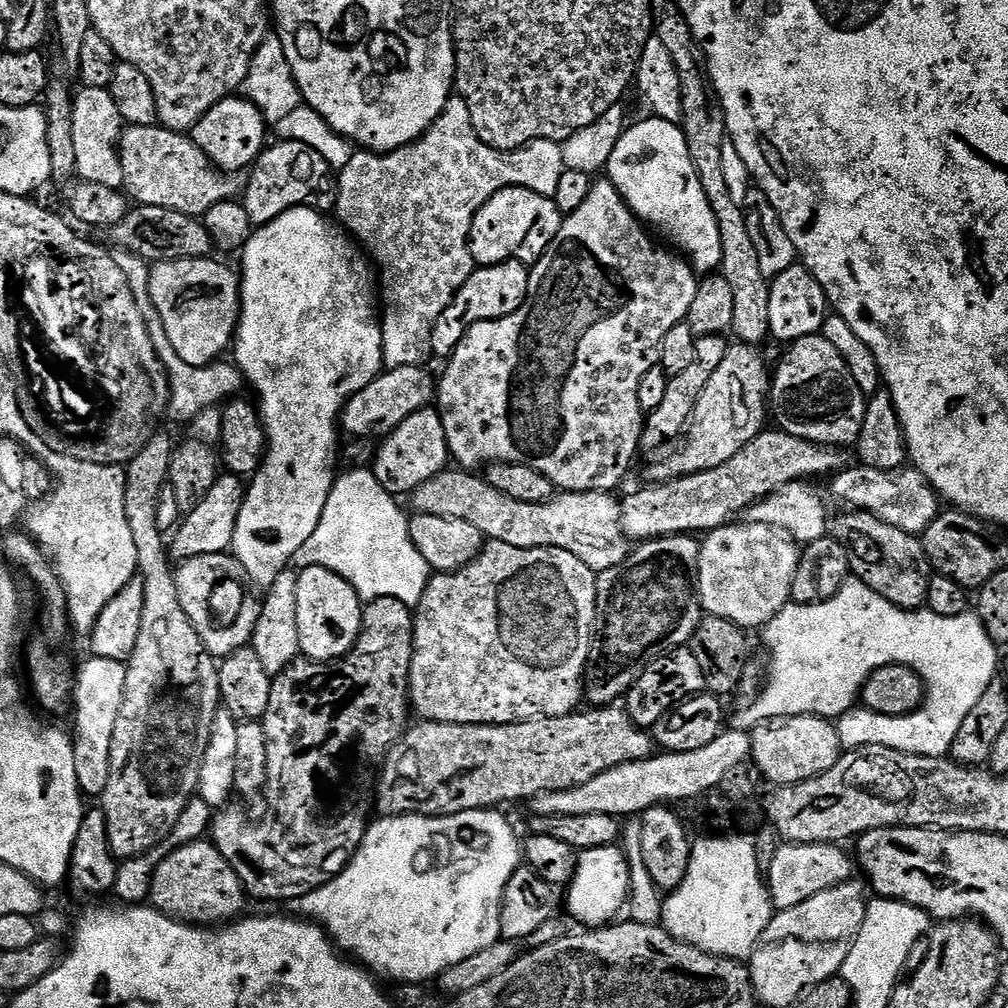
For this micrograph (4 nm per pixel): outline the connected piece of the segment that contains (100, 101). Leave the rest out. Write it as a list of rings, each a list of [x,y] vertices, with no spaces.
[[[81,87],[73,95],[74,150],[77,154],[76,175],[86,182],[98,182],[98,186],[124,188],[124,175],[120,161],[120,133],[126,125],[118,114],[111,91],[107,88]]]

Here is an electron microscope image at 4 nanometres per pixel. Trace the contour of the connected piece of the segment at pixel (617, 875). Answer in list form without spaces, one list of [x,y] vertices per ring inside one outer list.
[[[619,847],[599,848],[580,852],[574,860],[574,871],[567,885],[568,906],[566,912],[589,929],[603,928],[615,921],[616,916],[629,903],[631,870],[628,860]]]

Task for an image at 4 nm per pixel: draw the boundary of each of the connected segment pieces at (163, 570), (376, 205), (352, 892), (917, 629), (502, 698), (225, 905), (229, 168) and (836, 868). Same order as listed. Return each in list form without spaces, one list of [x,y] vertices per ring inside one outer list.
[[[157,431],[152,441],[142,448],[135,458],[126,464],[126,522],[130,522],[130,534],[138,549],[138,578],[144,583],[142,626],[138,630],[138,643],[134,654],[126,662],[126,690],[122,698],[122,710],[118,710],[118,722],[114,722],[114,742],[110,742],[110,778],[106,778],[106,790],[98,797],[99,807],[104,809],[106,834],[112,847],[113,857],[129,860],[140,856],[165,840],[182,810],[197,795],[200,786],[202,758],[206,758],[206,746],[210,746],[210,730],[214,718],[221,711],[220,687],[218,686],[217,657],[209,654],[198,638],[198,630],[190,626],[182,602],[178,602],[178,586],[170,548],[165,533],[158,526],[158,494],[168,484],[168,471],[172,461],[174,443],[166,433]]]
[[[453,94],[449,98],[440,117],[413,144],[407,144],[393,152],[353,151],[350,162],[346,162],[346,166],[339,169],[338,172],[334,216],[363,245],[367,255],[371,257],[375,267],[378,269],[378,292],[381,297],[384,295],[384,308],[382,304],[380,325],[382,326],[382,354],[384,355],[385,369],[401,368],[402,366],[420,366],[425,363],[424,359],[429,359],[432,356],[434,326],[438,322],[438,318],[442,318],[442,310],[446,310],[446,306],[450,306],[450,302],[456,297],[458,290],[472,277],[474,271],[474,261],[470,254],[468,239],[470,238],[470,230],[478,210],[482,210],[482,206],[486,202],[490,202],[490,198],[494,198],[494,194],[498,194],[503,188],[525,188],[534,194],[555,197],[558,190],[558,181],[562,179],[564,170],[562,150],[560,149],[560,144],[555,140],[536,140],[524,148],[515,148],[512,152],[500,152],[497,148],[486,146],[486,142],[482,142],[482,138],[478,138],[478,134],[470,122],[470,110],[466,106],[466,102],[458,94]]]
[[[475,808],[453,816],[373,819],[352,861],[333,880],[295,901],[295,911],[319,924],[341,953],[355,958],[377,977],[389,976],[401,984],[435,981],[450,966],[501,939],[502,894],[506,882],[521,867],[522,844],[516,841],[511,822],[500,812]]]
[[[855,578],[844,581],[838,594],[826,602],[817,604],[789,603],[769,624],[762,629],[764,644],[768,647],[766,655],[766,679],[763,688],[756,693],[749,708],[744,708],[730,724],[737,732],[748,732],[754,722],[783,720],[785,716],[823,716],[837,718],[857,703],[866,678],[874,670],[891,664],[901,664],[912,668],[924,683],[926,695],[917,712],[909,716],[852,716],[845,724],[839,725],[840,742],[845,749],[862,746],[886,746],[895,752],[909,752],[912,756],[947,757],[952,750],[958,726],[970,714],[978,698],[986,694],[986,686],[997,679],[996,652],[998,645],[986,634],[979,615],[969,610],[954,618],[942,618],[927,610],[909,610],[886,602],[882,594],[870,590],[866,582]]]
[[[488,540],[468,565],[452,572],[433,575],[414,608],[412,625],[412,661],[408,679],[408,699],[413,713],[421,721],[447,724],[516,724],[519,720],[537,720],[540,716],[568,716],[582,704],[582,681],[596,630],[596,578],[582,558],[574,558],[565,548],[519,548],[507,542]]]
[[[208,838],[176,848],[160,863],[152,879],[151,907],[185,924],[220,926],[235,921],[243,913],[244,900],[246,893],[238,874]]]
[[[233,94],[227,100],[218,102],[218,106],[206,110],[202,119],[192,127],[190,135],[202,154],[206,154],[206,158],[210,158],[216,168],[224,172],[243,173],[251,169],[264,151],[269,139],[268,132],[270,136],[270,125],[264,119],[262,110],[258,110],[258,106],[254,106],[254,102],[247,98]]]
[[[789,844],[779,845],[781,848],[766,864],[766,883],[772,899],[773,909],[785,912],[806,898],[814,898],[814,894],[822,894],[839,884],[849,883],[853,879],[853,859],[843,852],[843,847],[834,844]]]

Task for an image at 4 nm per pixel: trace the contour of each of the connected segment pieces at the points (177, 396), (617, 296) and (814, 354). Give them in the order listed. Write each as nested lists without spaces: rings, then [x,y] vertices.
[[[150,302],[150,308],[154,312],[154,316],[150,318],[150,314],[144,312],[142,306],[138,306],[141,311],[143,320],[146,322],[147,333],[150,334],[150,340],[154,343],[155,353],[158,354],[159,360],[164,366],[164,370],[168,375],[169,396],[168,406],[165,417],[174,422],[191,423],[196,420],[198,414],[204,409],[215,407],[223,403],[226,399],[239,395],[244,387],[244,379],[235,363],[226,363],[226,360],[219,360],[206,366],[192,366],[188,362],[183,362],[178,356],[178,352],[174,350],[174,346],[170,343],[170,338],[166,335],[166,328],[162,323],[162,316],[158,313],[158,308],[154,302]]]
[[[593,179],[586,202],[582,202],[578,210],[567,213],[561,219],[558,234],[539,260],[531,265],[528,296],[522,306],[514,310],[514,314],[501,320],[487,320],[470,326],[447,361],[448,369],[445,370],[444,377],[438,380],[438,411],[442,418],[442,430],[446,430],[449,457],[455,463],[457,460],[461,469],[480,470],[494,462],[525,464],[546,474],[546,478],[550,478],[557,489],[565,492],[612,492],[623,482],[636,452],[641,451],[640,433],[646,416],[640,410],[638,386],[646,375],[646,370],[657,367],[662,338],[666,338],[666,333],[674,330],[674,326],[687,321],[688,311],[694,302],[698,276],[683,255],[675,251],[667,252],[662,245],[652,241],[653,233],[628,209],[628,203],[621,198],[620,191],[613,186],[611,180],[599,179]]]
[[[822,334],[815,336],[807,336],[801,340],[793,340],[787,345],[788,353],[780,360],[780,365],[775,365],[774,375],[770,380],[770,412],[778,423],[779,431],[794,434],[794,438],[806,438],[815,444],[830,444],[833,446],[852,446],[855,445],[858,434],[862,430],[862,418],[864,417],[864,405],[866,398],[862,394],[862,390],[858,390],[858,382],[854,382],[854,374],[850,374],[850,370],[846,366],[846,362],[842,362],[842,354],[838,354],[838,350],[834,350],[834,346],[830,346],[830,342],[826,342],[826,338]]]

